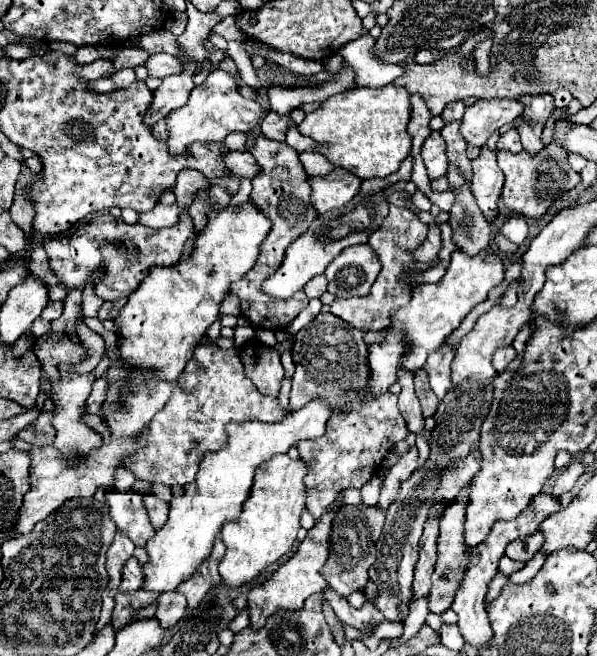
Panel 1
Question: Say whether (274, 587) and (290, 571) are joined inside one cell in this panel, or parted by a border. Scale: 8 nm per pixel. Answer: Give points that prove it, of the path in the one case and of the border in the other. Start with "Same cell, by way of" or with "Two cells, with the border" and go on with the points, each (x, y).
Same cell, by way of (287, 584)

